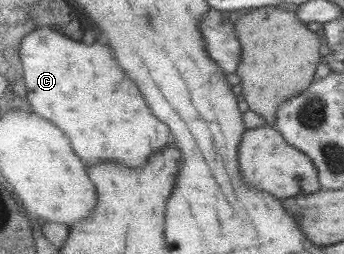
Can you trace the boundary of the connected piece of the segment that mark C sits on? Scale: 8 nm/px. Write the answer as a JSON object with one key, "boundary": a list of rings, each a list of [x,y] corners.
{"boundary":[[[43,26],[23,36],[18,52],[31,110],[59,126],[83,162],[115,160],[135,168],[151,152],[171,142],[169,128],[151,114],[137,86],[115,62],[109,46],[97,42],[87,46]]]}

